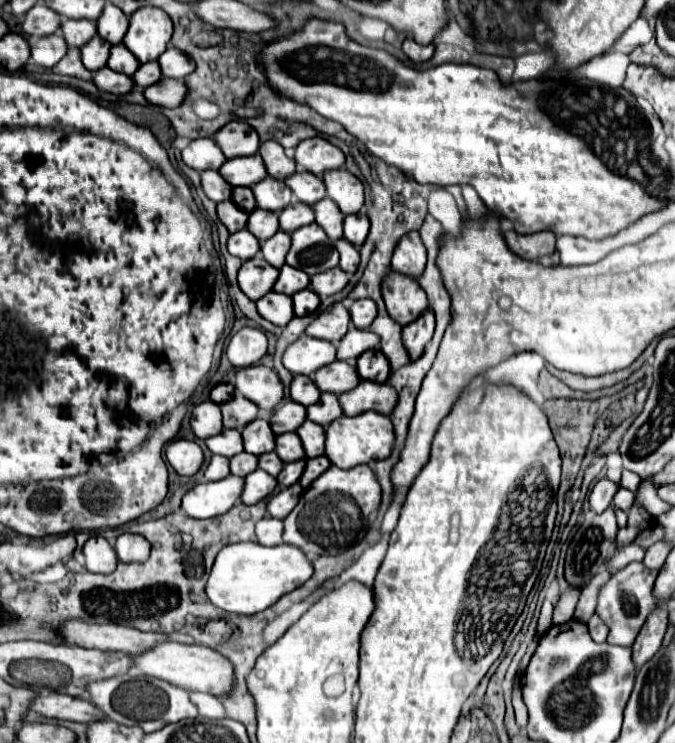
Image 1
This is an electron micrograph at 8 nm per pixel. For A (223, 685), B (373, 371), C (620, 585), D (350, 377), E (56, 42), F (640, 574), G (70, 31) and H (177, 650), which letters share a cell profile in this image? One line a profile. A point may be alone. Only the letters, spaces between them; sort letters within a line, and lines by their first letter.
A H
B
C F
D
E
G

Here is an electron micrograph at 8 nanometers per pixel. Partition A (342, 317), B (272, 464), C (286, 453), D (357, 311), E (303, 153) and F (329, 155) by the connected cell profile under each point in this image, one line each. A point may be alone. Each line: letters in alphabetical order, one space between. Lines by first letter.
A
B
C
D
E F

